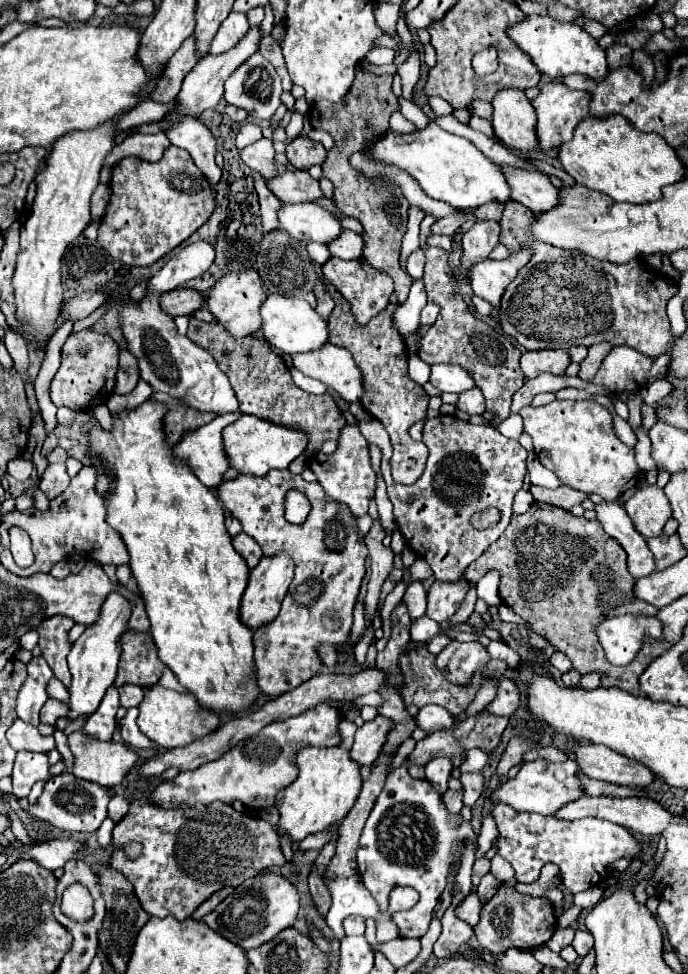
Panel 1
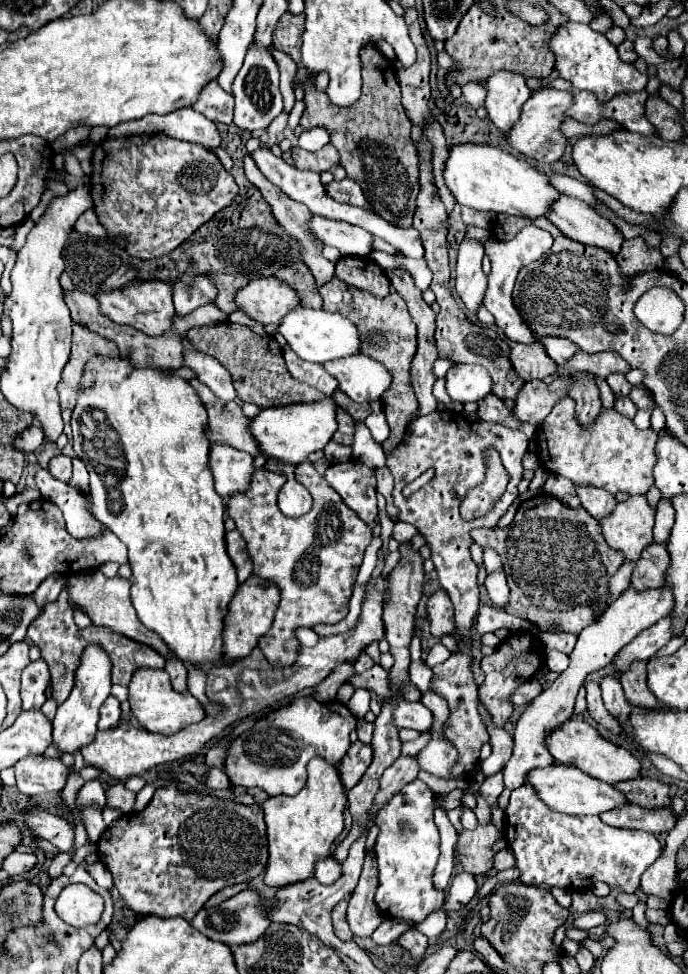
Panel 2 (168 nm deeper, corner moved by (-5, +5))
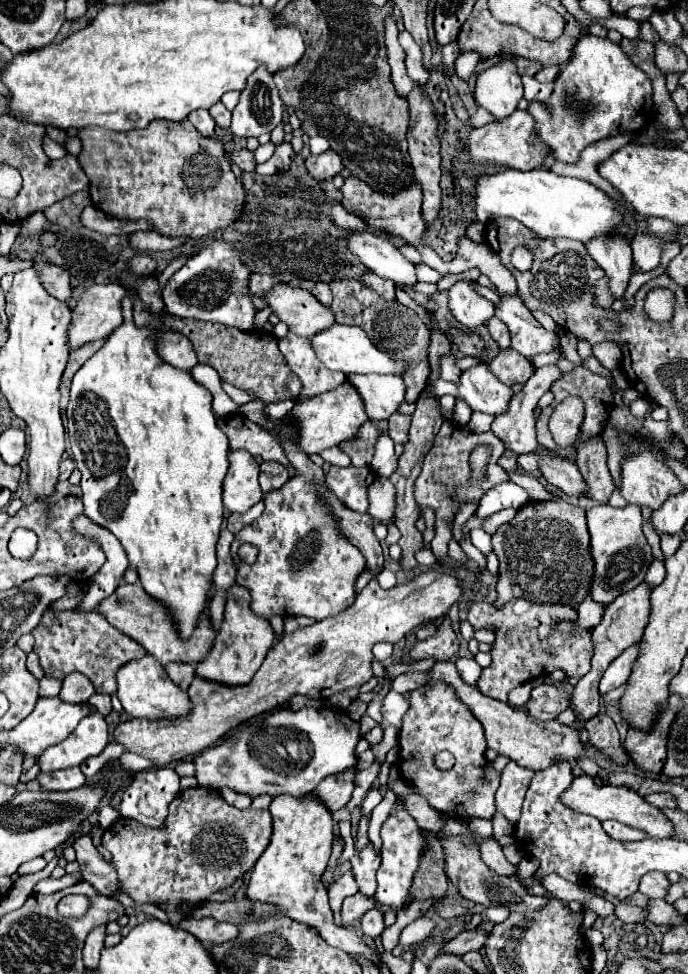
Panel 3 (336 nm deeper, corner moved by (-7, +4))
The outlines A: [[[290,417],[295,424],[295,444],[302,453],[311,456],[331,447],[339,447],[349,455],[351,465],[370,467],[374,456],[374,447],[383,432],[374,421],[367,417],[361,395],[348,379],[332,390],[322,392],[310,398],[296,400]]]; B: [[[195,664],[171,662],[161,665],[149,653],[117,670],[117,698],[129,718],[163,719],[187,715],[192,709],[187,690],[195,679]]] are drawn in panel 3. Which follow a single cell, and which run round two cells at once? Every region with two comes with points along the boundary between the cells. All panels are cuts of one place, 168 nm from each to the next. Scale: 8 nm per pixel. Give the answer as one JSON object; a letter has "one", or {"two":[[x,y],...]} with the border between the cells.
{"A":{"two":[[369,421],[366,421],[358,429],[358,434],[355,438],[342,441],[337,446]]},"B":{"two":[[164,665],[164,671],[168,676],[180,688],[186,691]]}}

